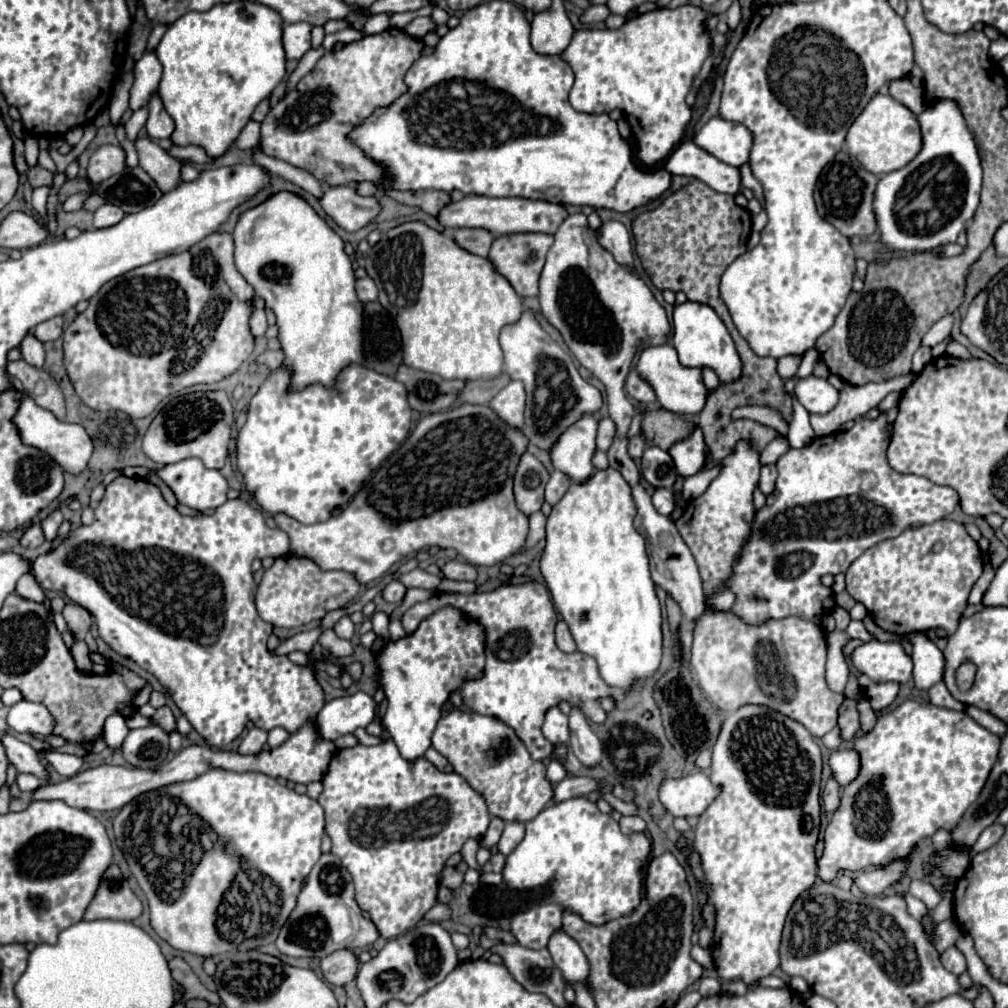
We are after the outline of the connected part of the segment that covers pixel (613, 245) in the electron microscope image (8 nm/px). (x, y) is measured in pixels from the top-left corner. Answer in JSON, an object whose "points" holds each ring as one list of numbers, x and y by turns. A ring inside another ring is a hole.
{"points":[[615,220,605,222,601,226,601,230,599,230,599,244,613,254,617,264,627,266,631,272,635,272,629,232,621,222,615,222]]}

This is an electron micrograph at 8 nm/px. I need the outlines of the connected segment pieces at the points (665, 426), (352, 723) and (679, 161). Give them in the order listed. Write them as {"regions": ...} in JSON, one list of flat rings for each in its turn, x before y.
{"regions":[[[647,410,641,424,641,432,647,446,659,446,661,450,669,450,675,442,689,436,693,428,695,428,693,422,687,422,669,410,659,412]],[[365,692,335,698,323,706,317,714,317,734,325,740,337,740,343,734,355,732,359,726,367,726,377,712,377,704]],[[683,140,675,146,675,150,667,156,665,168,671,174,693,176,715,192,723,194,737,194,741,190,739,184,739,170,717,160,703,148,699,148,693,140]]]}

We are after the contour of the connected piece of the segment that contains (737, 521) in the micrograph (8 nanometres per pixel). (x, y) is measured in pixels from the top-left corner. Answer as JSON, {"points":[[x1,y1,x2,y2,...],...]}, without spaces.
{"points":[[739,442,735,452,725,458,721,474,709,484,709,488,695,500,687,504,687,510,677,518,677,530,689,546,691,554,697,560,705,598,711,598,717,592,725,592,727,580,733,576,733,564,741,548,749,542,749,532,753,526,755,506,753,492,759,482,759,452,751,450,747,442]]}

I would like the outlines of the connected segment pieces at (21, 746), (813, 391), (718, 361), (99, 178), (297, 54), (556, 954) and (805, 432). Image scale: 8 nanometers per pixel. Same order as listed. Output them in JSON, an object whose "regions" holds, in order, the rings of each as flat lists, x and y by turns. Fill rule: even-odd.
{"regions":[[[9,732,1,734,1,742,3,742,3,748,5,748,5,754,7,754,9,762,17,768,17,772,31,772,41,780,47,778,45,766,39,762,37,752,29,744,19,742]],[[809,376,795,386,797,400,811,412,811,414,827,414,835,408,839,400,839,392,825,380,817,376]],[[687,300,677,304,673,310,673,346,679,352,679,360,683,366,697,366,697,368,713,368,719,374,721,382,731,382,741,376,741,360,731,340,729,330,725,328,723,320,709,308,707,304,697,304]],[[101,146,89,160,87,180,91,184,101,184,109,176,121,174,125,168,125,150,121,146]],[[305,22,285,24,283,48,289,60,299,60,311,48,311,24,305,24]],[[559,928,551,934,547,948,553,956,555,966,563,972,567,982,583,982,585,984,587,974,589,974,587,958,583,954,581,946,563,928]],[[793,400,793,410,795,410,795,414,793,414,793,420,789,424,787,442,791,448,803,448,815,438,815,432,809,424,809,412,795,400]]]}

